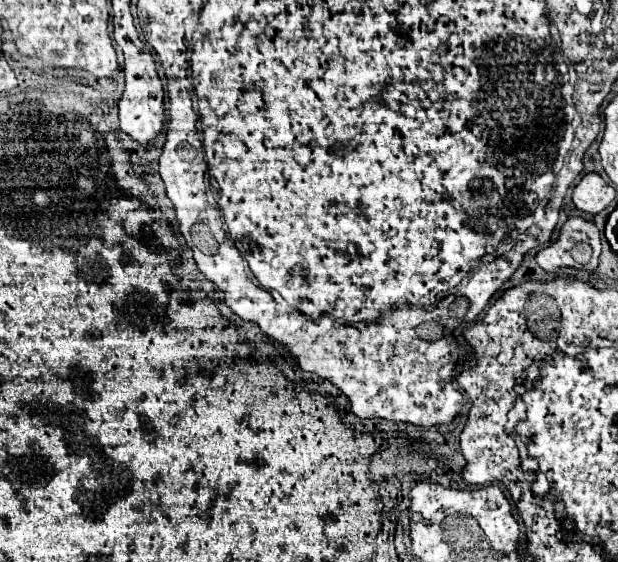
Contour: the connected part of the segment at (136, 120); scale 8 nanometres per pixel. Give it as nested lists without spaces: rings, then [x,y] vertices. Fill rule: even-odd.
[[[121,45],[121,51],[123,51],[123,57],[125,57],[125,91],[123,91],[123,97],[121,97],[121,101],[119,101],[119,121],[121,121],[121,131],[125,131],[131,139],[135,139],[137,143],[141,143],[141,145],[149,145],[149,143],[153,143],[155,139],[157,139],[157,135],[163,131],[163,127],[165,127],[165,105],[163,105],[163,85],[161,85],[161,79],[159,79],[159,75],[157,75],[157,65],[155,65],[155,61],[153,61],[153,55],[147,51],[146,45],[129,45],[129,47],[125,47],[123,49],[123,45]]]

